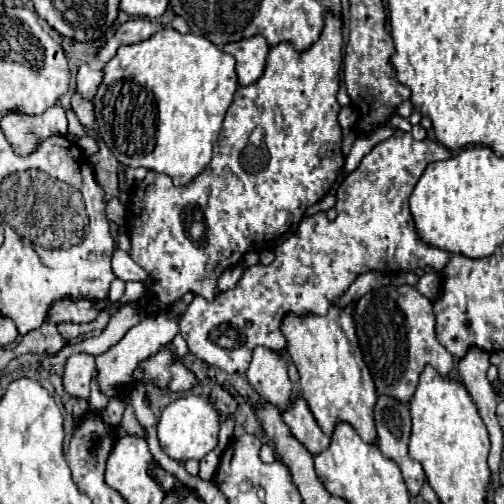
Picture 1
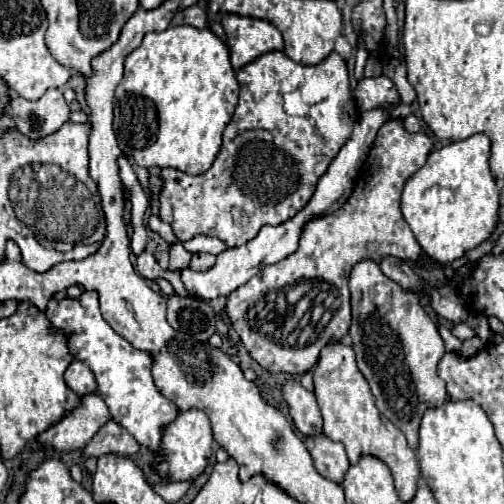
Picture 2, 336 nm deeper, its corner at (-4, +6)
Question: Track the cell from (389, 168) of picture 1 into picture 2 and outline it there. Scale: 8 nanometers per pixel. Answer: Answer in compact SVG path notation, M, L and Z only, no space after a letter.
M401 120L385 122L379 128L371 154L363 166L361 178L365 182L357 182L357 188L353 190L349 200L337 212L307 222L301 234L299 248L293 254L289 254L285 260L277 264L263 268L249 282L245 282L235 292L231 292L231 296L227 298L227 316L235 332L239 334L243 346L265 370L305 374L307 370L315 368L315 364L319 362L319 354L327 344L341 342L341 338L349 332L351 326L347 274L351 272L351 266L359 262L359 258L375 258L375 262L381 262L383 256L391 254L399 260L417 260L423 254L409 224L401 214L399 198L407 178L423 166L431 150L433 150L433 140L427 134L423 132L409 134L403 128Z

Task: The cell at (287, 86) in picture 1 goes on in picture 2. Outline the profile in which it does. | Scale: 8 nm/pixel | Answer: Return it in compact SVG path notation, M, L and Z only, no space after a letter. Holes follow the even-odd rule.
M277 50L267 52L267 54L259 56L257 60L253 60L251 64L237 70L237 82L241 86L239 104L237 104L237 110L235 110L231 122L227 124L227 128L223 132L223 146L221 146L221 152L217 154L213 166L205 174L199 174L199 176L175 174L175 168L163 168L163 172L161 172L165 188L161 192L161 214L159 216L161 216L161 220L171 224L175 236L181 240L191 240L193 236L203 234L203 236L219 238L227 246L241 246L243 242L251 240L259 232L261 226L265 226L265 224L277 226L277 224L287 222L289 218L293 218L311 200L319 176L327 170L329 162L335 158L335 154L341 150L341 146L349 140L351 130L353 130L351 122L353 120L357 122L359 119L357 106L353 104L347 66L337 52L329 54L321 64L315 64L315 66L297 64L291 58L287 58L283 52L277 52ZM295 90L301 94L301 100L305 100L307 104L313 104L307 115L308 120L295 118L293 114L287 114L283 110L283 94L289 94ZM331 96L337 96L337 100L341 102L339 114L345 114L343 118L345 120L351 118L351 120L343 122L345 128L339 128L337 138L329 136L325 140L315 130L315 126L319 126L319 108L323 112L323 104L317 104L317 102L323 102ZM265 142L277 146L291 158L265 158Z

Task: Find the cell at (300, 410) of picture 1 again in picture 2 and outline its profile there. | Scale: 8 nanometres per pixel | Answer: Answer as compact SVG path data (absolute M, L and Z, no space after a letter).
M317 434L313 442L315 442L315 448L311 450L311 456L315 462L315 470L323 478L341 484L345 478L345 472L351 466L345 454L345 446L341 442L331 442L325 434Z

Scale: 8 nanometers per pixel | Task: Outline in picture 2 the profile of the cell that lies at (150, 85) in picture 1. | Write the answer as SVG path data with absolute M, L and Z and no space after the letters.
M169 26L163 32L149 32L149 34L145 34L141 46L135 48L125 58L125 74L115 90L115 122L113 122L113 126L115 126L115 136L119 142L119 148L123 154L131 156L143 168L177 168L177 170L183 170L183 172L193 174L193 176L203 174L211 168L215 156L219 154L221 136L223 136L227 122L231 120L231 116L235 112L237 98L239 98L239 82L235 78L235 72L233 72L233 66L229 60L229 48L211 30L199 30L195 26Z

